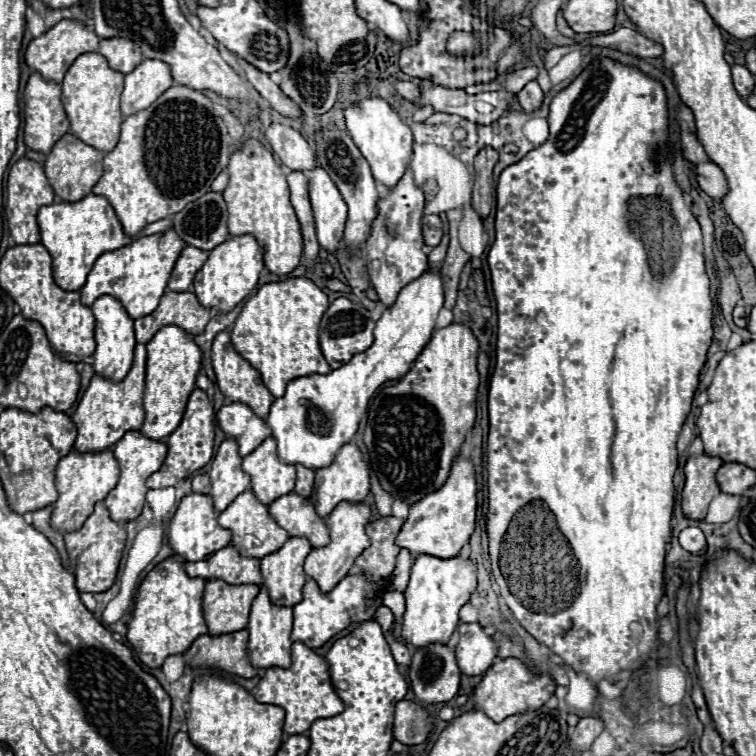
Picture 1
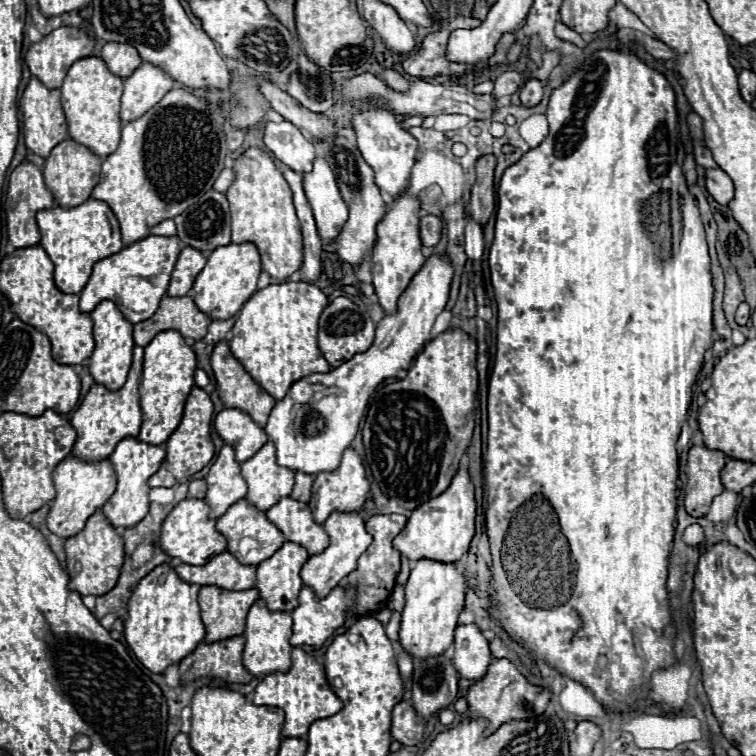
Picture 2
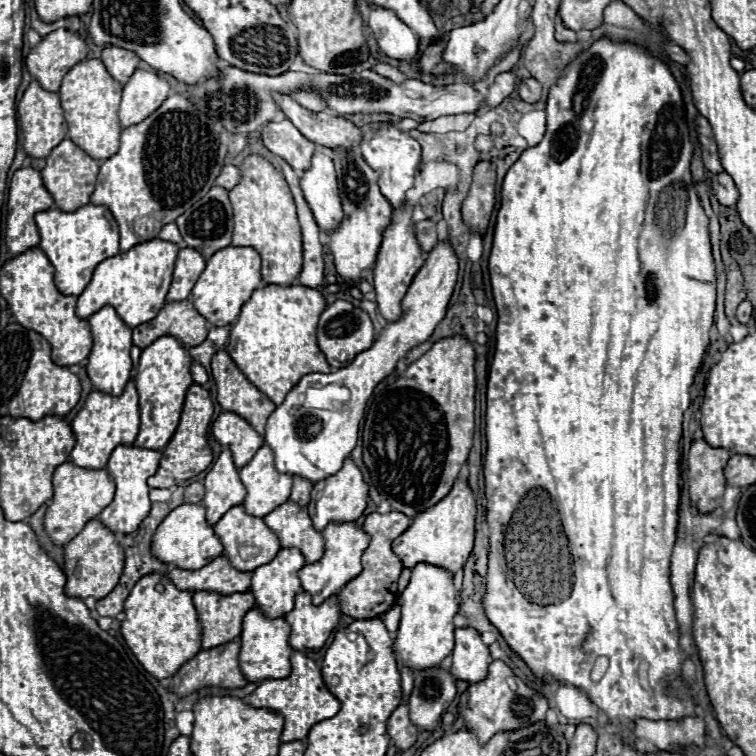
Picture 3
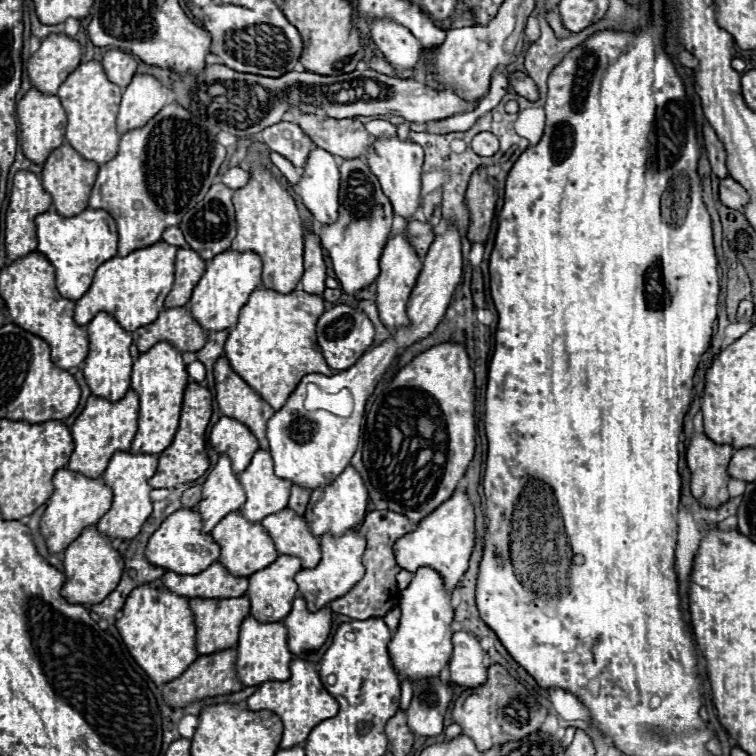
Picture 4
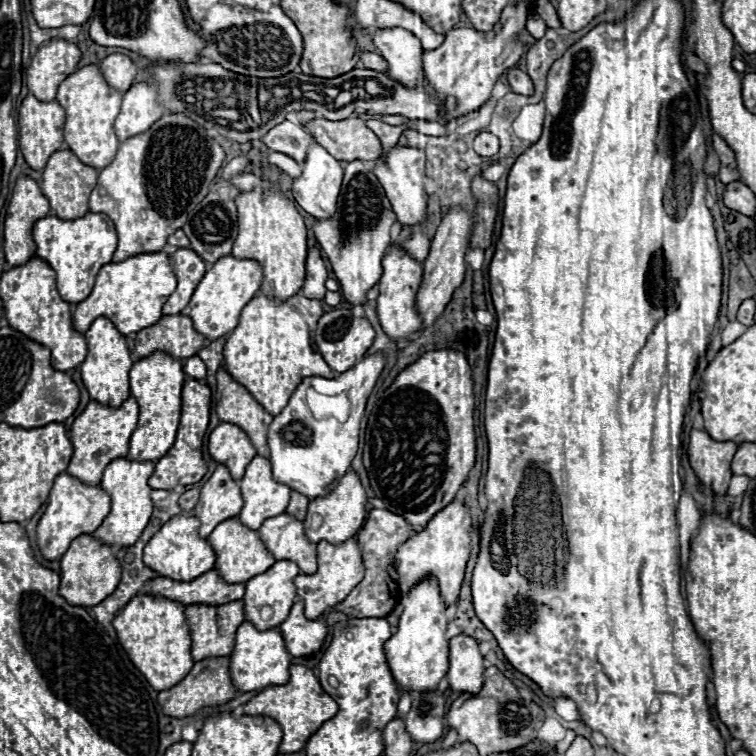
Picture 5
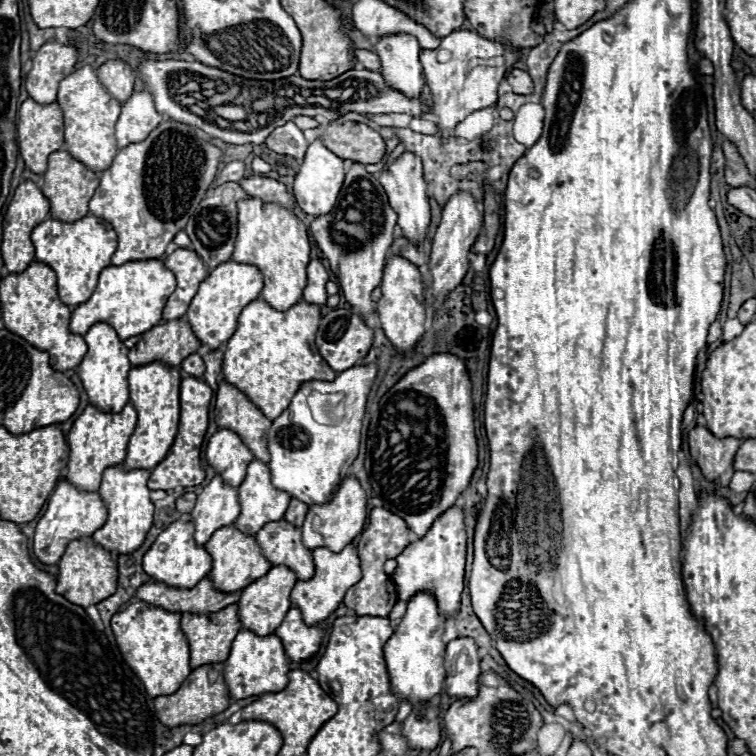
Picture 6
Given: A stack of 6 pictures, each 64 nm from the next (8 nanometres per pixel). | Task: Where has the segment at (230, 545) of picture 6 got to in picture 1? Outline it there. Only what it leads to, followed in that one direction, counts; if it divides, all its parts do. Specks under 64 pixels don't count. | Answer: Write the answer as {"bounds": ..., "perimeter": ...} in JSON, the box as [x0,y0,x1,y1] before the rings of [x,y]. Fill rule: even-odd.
{"bounds":[218,490,290,558],"perimeter":[[[252,490],[242,492],[220,516],[218,516],[218,524],[232,530],[232,544],[240,550],[242,556],[254,556],[254,558],[264,558],[268,554],[272,554],[274,550],[278,550],[290,536],[288,532],[278,526],[278,522],[270,516],[268,506],[262,504],[256,494]],[[248,536],[252,536],[254,540],[248,540]]]}

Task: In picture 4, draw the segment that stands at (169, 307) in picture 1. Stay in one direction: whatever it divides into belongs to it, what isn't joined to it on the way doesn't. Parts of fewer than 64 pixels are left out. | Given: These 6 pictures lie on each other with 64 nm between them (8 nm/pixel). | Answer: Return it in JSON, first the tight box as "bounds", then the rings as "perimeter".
{"bounds":[132,306,206,352],"perimeter":[[[186,306],[162,310],[152,324],[134,330],[132,338],[140,352],[146,352],[162,340],[174,344],[180,352],[196,352],[206,344],[204,328]]]}

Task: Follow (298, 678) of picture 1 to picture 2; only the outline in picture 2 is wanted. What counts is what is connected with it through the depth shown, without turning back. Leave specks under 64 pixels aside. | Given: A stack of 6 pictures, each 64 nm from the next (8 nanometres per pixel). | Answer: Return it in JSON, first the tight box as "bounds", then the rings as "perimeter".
{"bounds":[252,646,344,738],"perimeter":[[[300,646],[292,648],[292,668],[288,672],[274,672],[268,674],[254,690],[252,702],[258,706],[276,706],[286,712],[286,722],[284,722],[284,736],[286,738],[300,738],[308,732],[310,724],[322,718],[330,718],[338,714],[344,706],[340,698],[330,690],[324,666],[304,652]]]}

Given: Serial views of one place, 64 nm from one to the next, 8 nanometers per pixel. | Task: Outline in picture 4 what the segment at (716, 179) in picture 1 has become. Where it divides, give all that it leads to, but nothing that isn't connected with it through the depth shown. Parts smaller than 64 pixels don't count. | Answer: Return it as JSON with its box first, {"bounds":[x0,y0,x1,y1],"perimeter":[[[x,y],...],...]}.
{"bounds":[718,176,748,210],"perimeter":[[[730,176],[720,180],[718,192],[720,192],[720,202],[728,208],[742,210],[742,206],[748,202],[748,194],[744,192],[744,188],[736,180],[732,180]]]}

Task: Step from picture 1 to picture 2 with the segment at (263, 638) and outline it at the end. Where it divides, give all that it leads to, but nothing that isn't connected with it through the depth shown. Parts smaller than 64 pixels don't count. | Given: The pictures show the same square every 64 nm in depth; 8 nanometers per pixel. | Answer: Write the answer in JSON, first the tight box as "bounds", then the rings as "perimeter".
{"bounds":[244,598,292,676],"perimeter":[[[260,598],[252,604],[246,618],[246,648],[244,648],[244,666],[252,676],[270,674],[270,672],[286,672],[290,668],[290,636],[292,636],[292,616],[288,610],[270,612],[266,602]]]}

